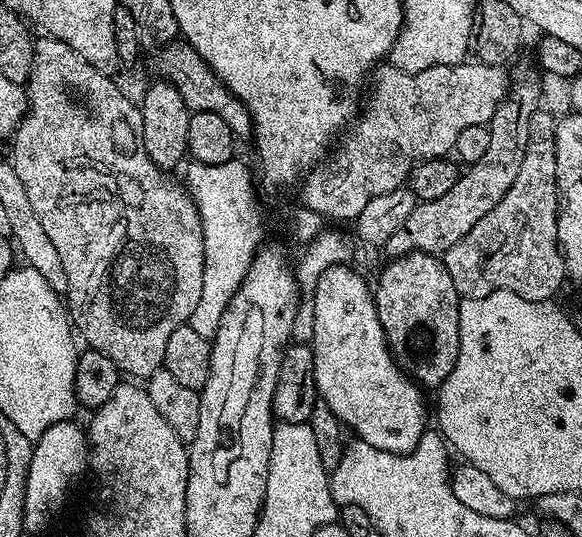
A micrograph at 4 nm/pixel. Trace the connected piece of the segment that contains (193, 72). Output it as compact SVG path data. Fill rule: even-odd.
M183 40L172 42L168 46L162 47L155 58L156 70L160 73L157 75L163 81L171 82L173 86L178 88L178 92L184 103L188 105L189 111L218 112L218 116L222 116L222 120L226 120L226 124L230 124L237 139L244 140L247 134L249 137L253 133L254 127L248 109L221 84L216 73L204 63L202 56L198 56L198 52L194 52L194 48L189 46L187 42Z

